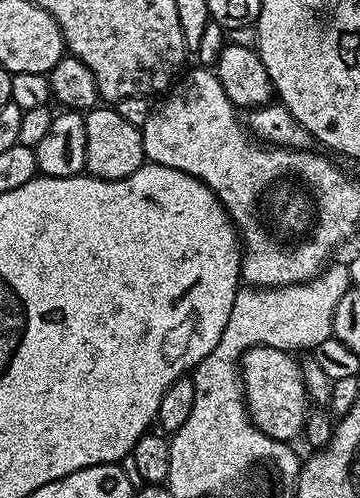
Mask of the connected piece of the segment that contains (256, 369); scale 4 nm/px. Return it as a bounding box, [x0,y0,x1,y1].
[239,347,311,443]

